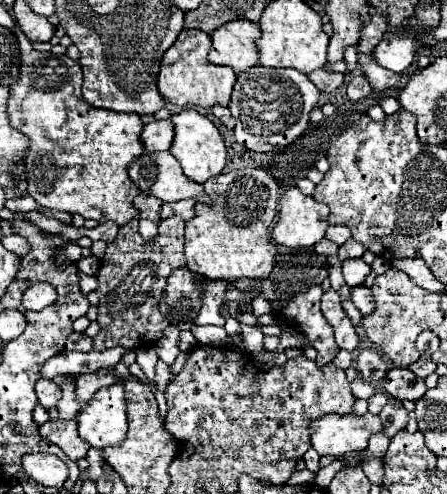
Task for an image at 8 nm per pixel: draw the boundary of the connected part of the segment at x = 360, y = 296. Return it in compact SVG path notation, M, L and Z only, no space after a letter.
M363 285L351 289L351 301L353 301L353 305L361 311L361 315L371 315L373 309L375 309L371 291L369 291L367 287L363 287Z

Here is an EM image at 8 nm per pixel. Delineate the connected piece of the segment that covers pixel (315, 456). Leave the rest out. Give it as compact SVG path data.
M313 447L307 449L307 453L303 455L303 461L307 463L307 469L309 469L309 471L319 473L319 453L317 453Z

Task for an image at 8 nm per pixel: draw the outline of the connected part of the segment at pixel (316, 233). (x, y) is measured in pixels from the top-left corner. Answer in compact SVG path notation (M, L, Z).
M297 187L287 189L279 199L279 221L273 227L273 243L283 247L311 247L323 239L329 207L303 195Z

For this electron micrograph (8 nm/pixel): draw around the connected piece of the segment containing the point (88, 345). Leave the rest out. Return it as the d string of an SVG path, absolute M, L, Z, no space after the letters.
M71 333L69 339L67 339L67 349L71 349L71 351L91 351L93 339L85 333Z

